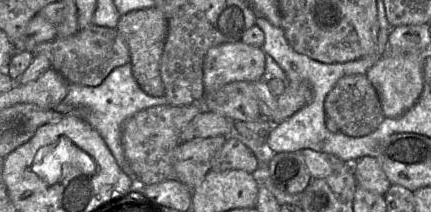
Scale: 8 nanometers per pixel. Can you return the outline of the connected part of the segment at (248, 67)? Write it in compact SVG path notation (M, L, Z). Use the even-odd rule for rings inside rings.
M241 41L210 48L203 62L205 95L234 81L255 82L266 76L266 53Z

